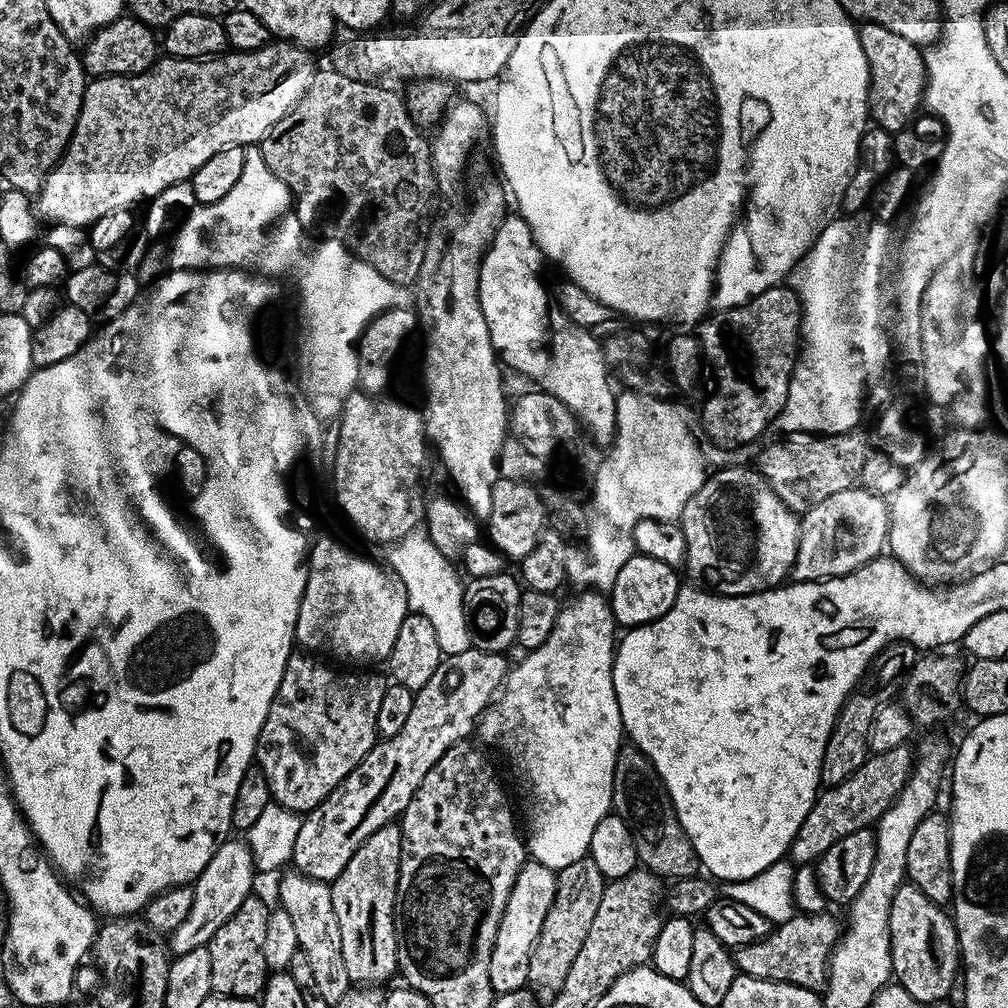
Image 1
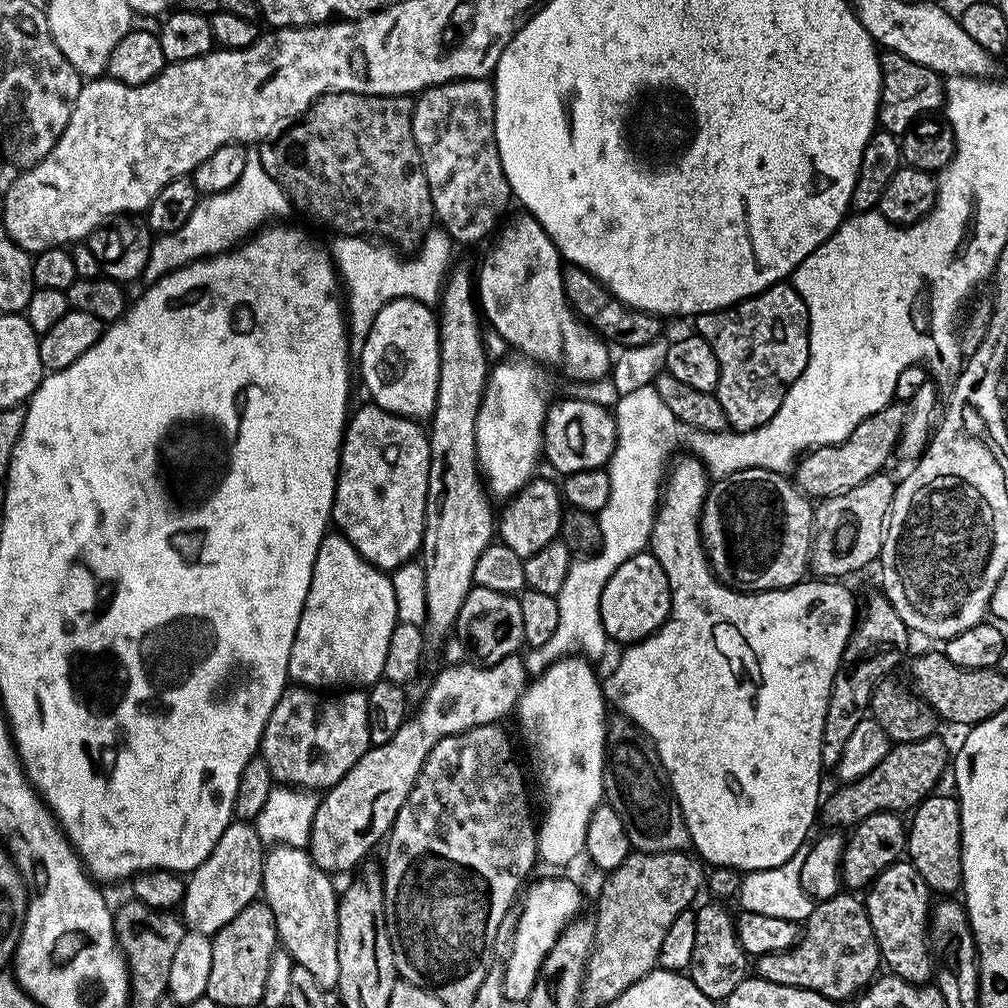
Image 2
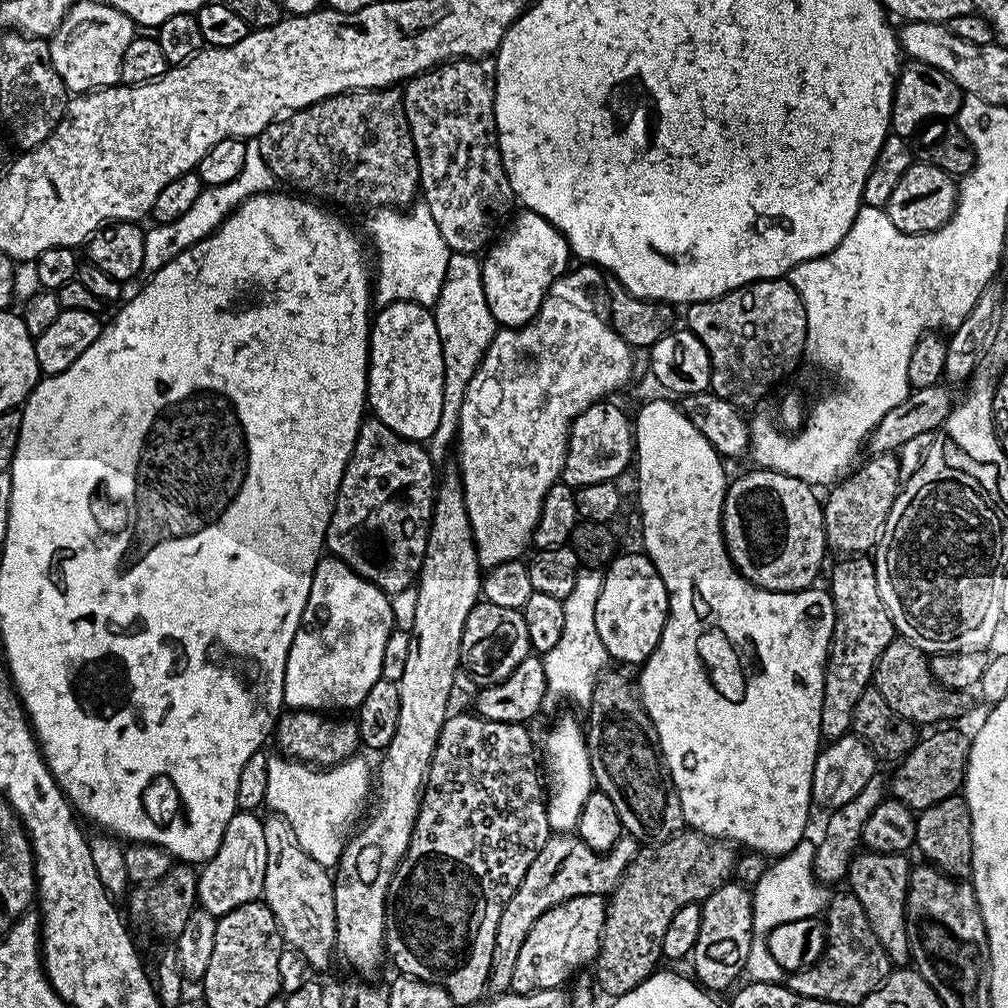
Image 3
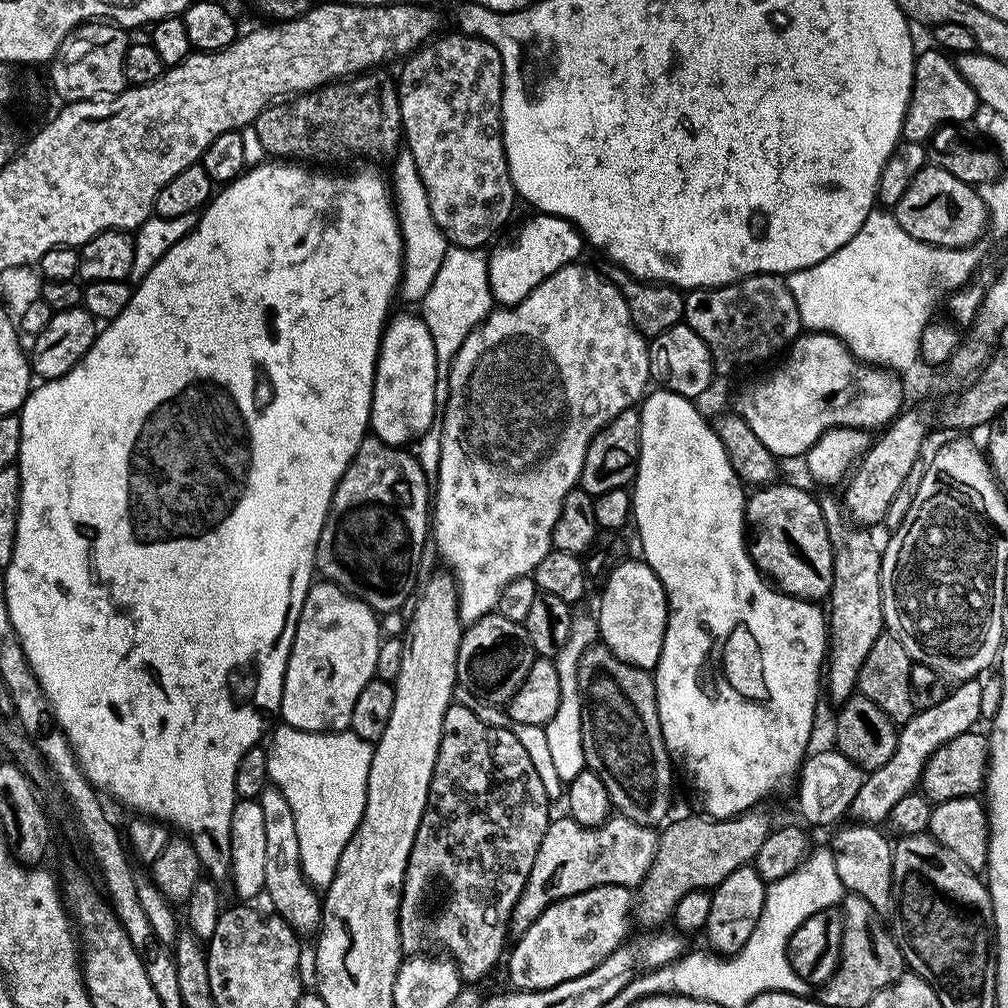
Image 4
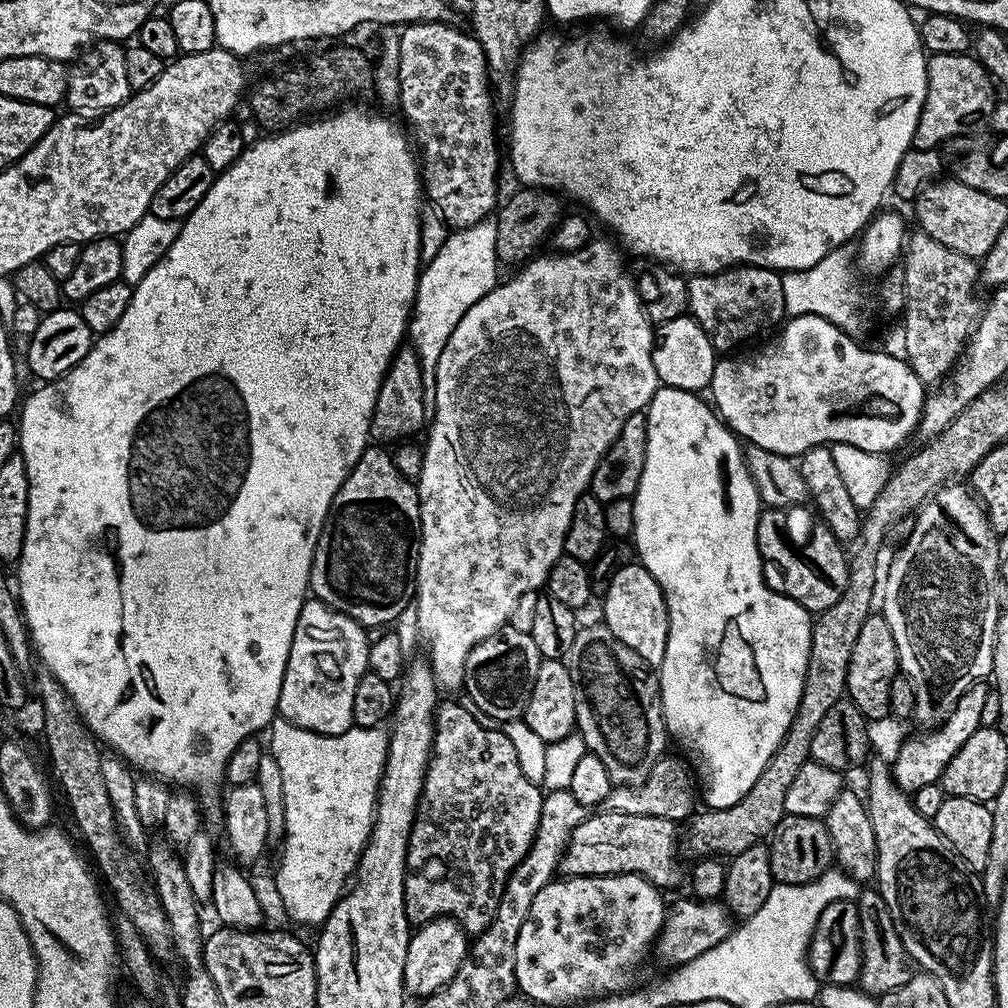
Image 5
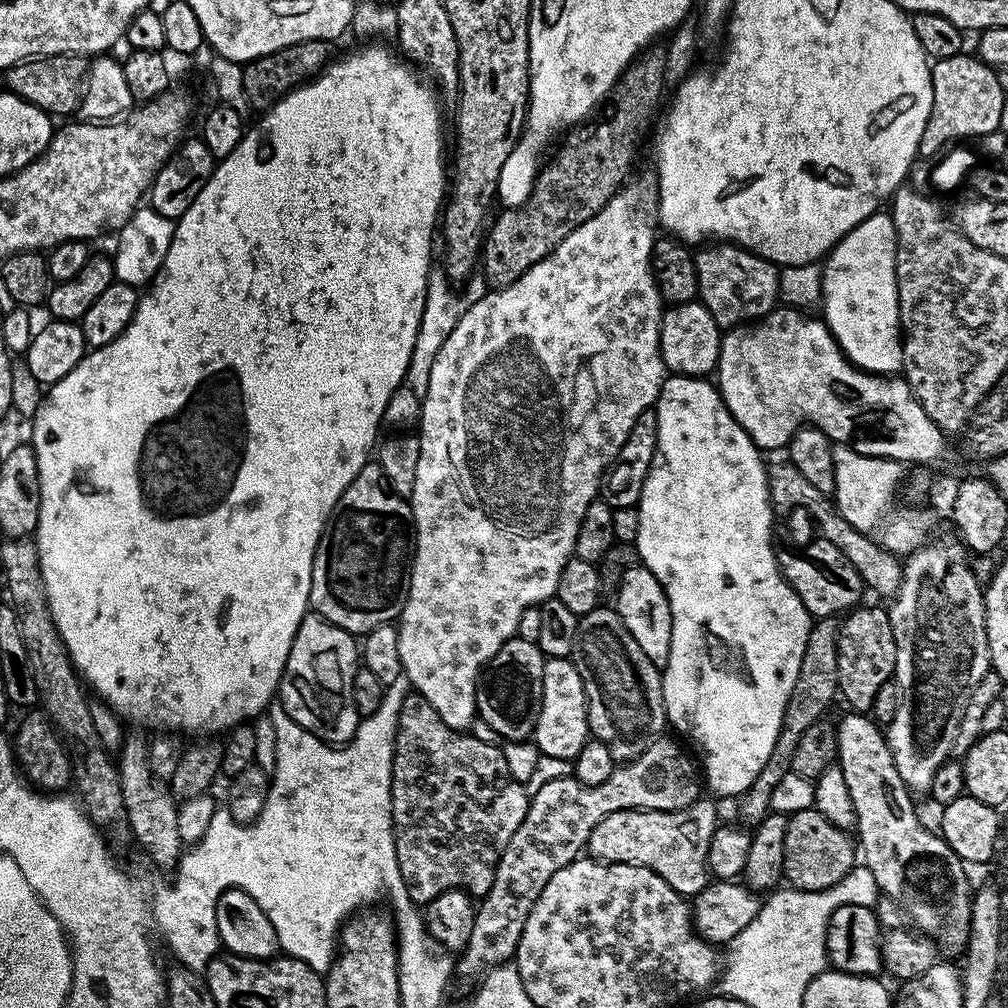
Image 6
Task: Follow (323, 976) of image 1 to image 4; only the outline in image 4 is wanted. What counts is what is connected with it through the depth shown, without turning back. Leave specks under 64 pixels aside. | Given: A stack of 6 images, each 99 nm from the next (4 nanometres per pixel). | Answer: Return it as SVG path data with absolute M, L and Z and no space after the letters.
M275 786L262 790L259 796L266 833L266 882L264 892L272 899L275 915L289 924L297 934L315 933L320 926L322 896L304 877L298 850L298 826L294 822L294 810L286 802L286 794Z

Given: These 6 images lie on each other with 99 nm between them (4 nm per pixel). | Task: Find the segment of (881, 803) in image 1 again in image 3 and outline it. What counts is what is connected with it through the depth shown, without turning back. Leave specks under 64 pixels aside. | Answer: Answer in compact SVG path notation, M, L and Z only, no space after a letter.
M940 726L935 729L933 736L917 739L916 745L906 753L904 759L895 765L896 773L890 776L890 792L895 799L900 800L907 808L919 814L930 806L942 802L942 798L950 798L961 791L964 782L964 771L968 765L969 733L959 732L956 726Z

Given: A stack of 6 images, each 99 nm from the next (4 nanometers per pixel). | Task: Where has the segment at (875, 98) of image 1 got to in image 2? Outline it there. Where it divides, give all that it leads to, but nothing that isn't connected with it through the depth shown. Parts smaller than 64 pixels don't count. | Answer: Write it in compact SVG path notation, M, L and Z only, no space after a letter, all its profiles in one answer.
M880 52L880 110L878 124L881 129L896 137L901 137L913 127L912 124L919 116L927 112L943 109L945 77L930 70L930 66L918 66L918 62L910 62L910 58L902 58L902 54Z

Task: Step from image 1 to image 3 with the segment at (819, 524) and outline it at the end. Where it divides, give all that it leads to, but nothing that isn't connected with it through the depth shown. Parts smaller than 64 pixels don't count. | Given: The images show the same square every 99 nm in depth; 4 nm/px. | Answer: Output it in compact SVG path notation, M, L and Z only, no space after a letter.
M876 454L871 458L873 460L866 461L864 465L861 463L855 471L845 475L829 491L833 492L829 494L828 500L826 496L822 504L828 547L833 553L840 552L836 554L843 554L845 557L871 553L879 545L886 518L902 487L900 464L895 455Z

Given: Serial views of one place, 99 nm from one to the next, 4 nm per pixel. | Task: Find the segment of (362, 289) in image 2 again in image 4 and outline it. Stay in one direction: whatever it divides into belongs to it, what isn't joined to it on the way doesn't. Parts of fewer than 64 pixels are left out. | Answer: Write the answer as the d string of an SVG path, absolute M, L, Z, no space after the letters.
M406 150L397 151L394 163L390 191L394 197L396 217L400 219L400 237L404 240L404 275L400 277L398 292L401 297L404 295L408 300L420 302L434 282L450 243L431 214L430 198L426 198L426 186L422 186L414 154Z

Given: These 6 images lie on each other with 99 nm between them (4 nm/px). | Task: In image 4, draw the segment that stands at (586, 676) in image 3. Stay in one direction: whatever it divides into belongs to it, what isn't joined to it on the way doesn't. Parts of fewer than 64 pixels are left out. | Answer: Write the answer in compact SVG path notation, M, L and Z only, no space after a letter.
M573 615L572 629L570 630L570 638L566 638L566 646L562 646L562 650L554 657L556 661L556 669L558 670L558 678L560 679L560 701L558 702L558 710L554 712L554 718L550 718L550 722L543 725L544 732L544 748L548 751L548 760L552 763L552 768L556 771L556 776L561 782L567 782L578 778L580 772L585 771L586 765L584 762L584 747L582 746L582 710L584 702L582 699L582 689L580 679L576 677L578 674L578 665L580 659L586 649L598 640L598 620L595 615L580 616Z

